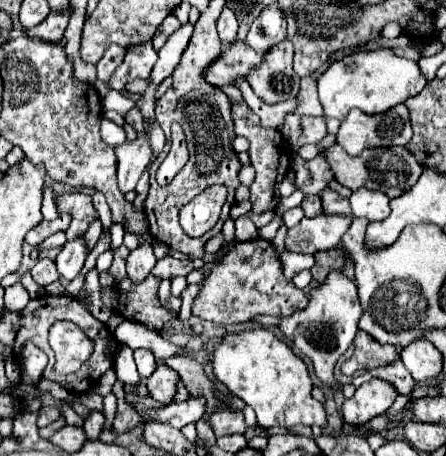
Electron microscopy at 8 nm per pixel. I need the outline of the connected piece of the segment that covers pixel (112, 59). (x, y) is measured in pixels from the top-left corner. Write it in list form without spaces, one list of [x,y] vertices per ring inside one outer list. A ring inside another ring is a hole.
[[[110,46],[106,52],[104,52],[104,56],[100,58],[100,62],[96,64],[98,66],[98,78],[96,78],[96,82],[94,82],[94,88],[98,90],[98,94],[100,96],[104,96],[104,94],[108,94],[108,80],[110,80],[110,76],[114,74],[114,70],[118,68],[118,64],[122,62],[122,58],[124,58],[124,54],[126,54],[126,48],[122,48],[122,46]]]

